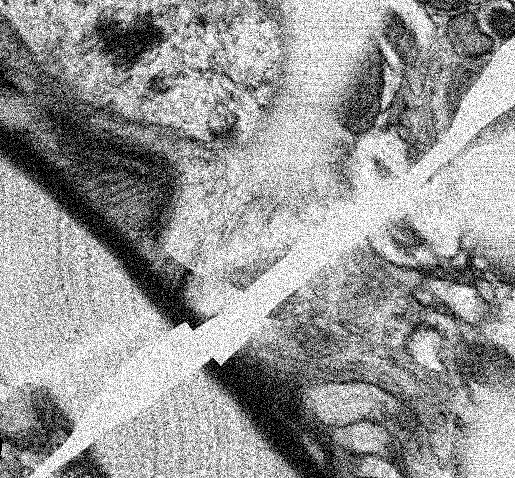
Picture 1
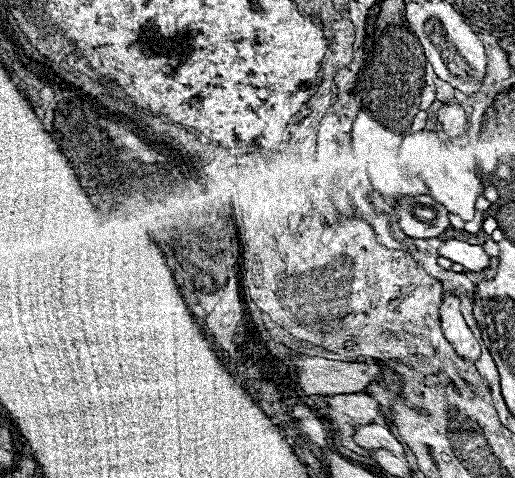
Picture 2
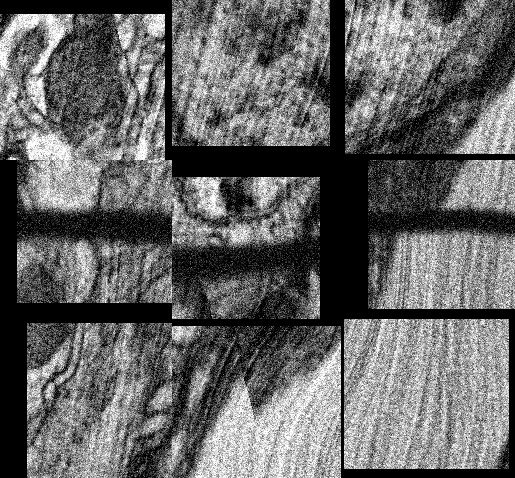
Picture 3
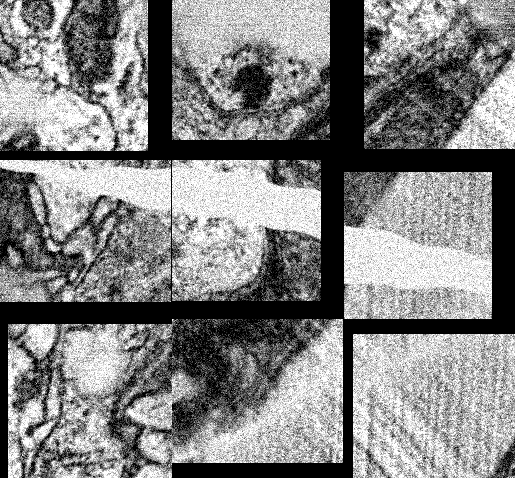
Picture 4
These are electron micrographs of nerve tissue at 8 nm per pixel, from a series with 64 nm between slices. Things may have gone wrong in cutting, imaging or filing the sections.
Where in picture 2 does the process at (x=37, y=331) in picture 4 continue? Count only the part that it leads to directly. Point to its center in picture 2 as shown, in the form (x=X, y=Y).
(x=471, y=257)

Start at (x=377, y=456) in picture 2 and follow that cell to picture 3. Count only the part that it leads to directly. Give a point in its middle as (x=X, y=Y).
(x=156, y=423)

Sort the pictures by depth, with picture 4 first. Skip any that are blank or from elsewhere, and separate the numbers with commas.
4, 3, 1, 2

